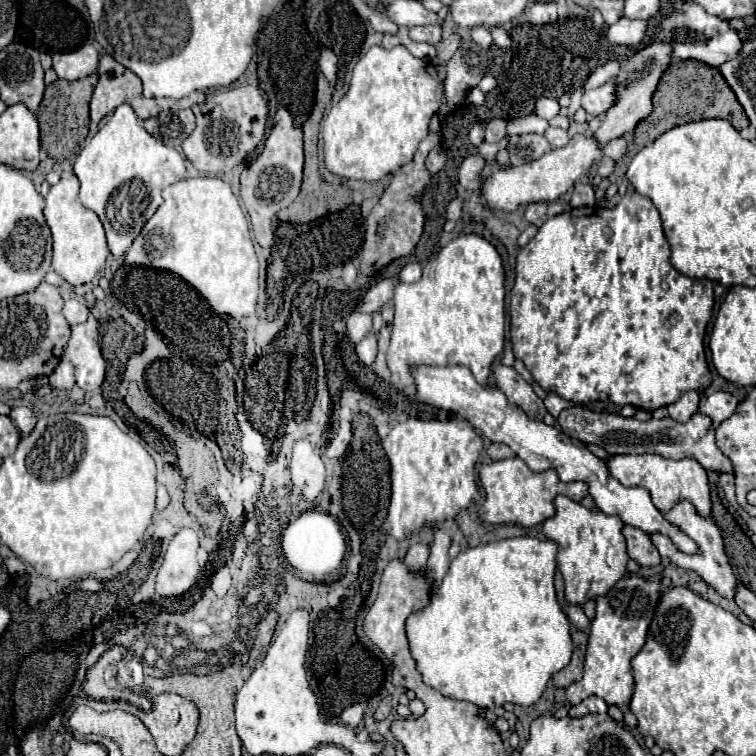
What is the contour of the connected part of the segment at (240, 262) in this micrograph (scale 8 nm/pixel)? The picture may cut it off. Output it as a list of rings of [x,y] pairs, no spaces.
[[[187,178],[167,186],[163,198],[165,202],[125,254],[125,262],[175,272],[189,282],[217,314],[229,314],[235,320],[255,314],[259,262],[249,224],[231,186],[221,178]]]

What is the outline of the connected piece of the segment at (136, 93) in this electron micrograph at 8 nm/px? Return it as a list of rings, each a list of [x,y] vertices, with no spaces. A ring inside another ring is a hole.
[[[105,54],[105,56],[101,56],[101,62],[99,62],[99,82],[97,82],[93,98],[91,98],[91,122],[101,122],[103,116],[113,112],[123,102],[129,102],[141,120],[155,116],[155,100],[147,100],[143,96],[141,80],[131,70],[127,70],[119,62],[115,62],[109,54]]]

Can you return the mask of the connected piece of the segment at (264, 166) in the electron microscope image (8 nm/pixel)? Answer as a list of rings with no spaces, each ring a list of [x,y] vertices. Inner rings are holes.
[[[279,108],[275,116],[275,126],[263,146],[263,152],[241,174],[241,200],[249,212],[255,238],[263,248],[269,248],[273,244],[277,212],[287,208],[297,198],[301,176],[303,176],[303,130],[293,124],[293,116],[285,108]]]

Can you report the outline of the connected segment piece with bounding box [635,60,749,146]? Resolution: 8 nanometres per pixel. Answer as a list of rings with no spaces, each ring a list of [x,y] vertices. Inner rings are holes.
[[[673,60],[671,66],[661,76],[657,92],[653,94],[653,106],[655,106],[653,114],[647,116],[645,120],[641,120],[639,126],[635,128],[637,146],[645,146],[645,144],[653,142],[663,132],[667,132],[675,126],[705,120],[705,118],[729,120],[737,130],[743,128],[743,122],[745,122],[745,126],[749,126],[747,114],[743,112],[743,106],[739,104],[735,92],[727,84],[727,80],[723,80],[723,74],[717,68],[703,64],[699,60]]]

